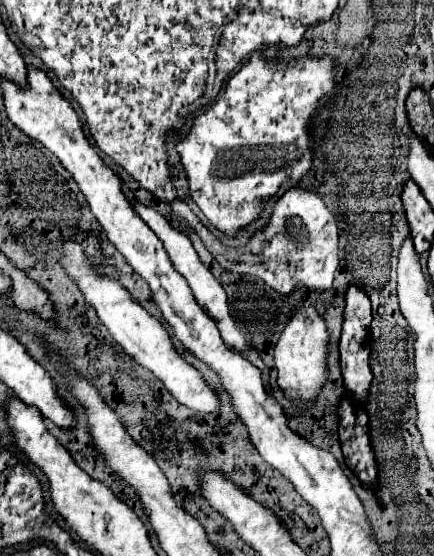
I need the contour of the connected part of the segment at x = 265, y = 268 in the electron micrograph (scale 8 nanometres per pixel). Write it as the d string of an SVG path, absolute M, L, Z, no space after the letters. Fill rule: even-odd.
M298 187L286 191L284 197L280 197L280 201L274 205L274 213L268 227L256 233L256 247L258 245L260 251L254 263L232 263L226 259L220 259L218 263L232 273L258 275L280 295L292 295L294 289L328 291L332 287L334 273L340 265L338 227L334 215L314 191L304 191ZM268 239L278 239L278 245Z

